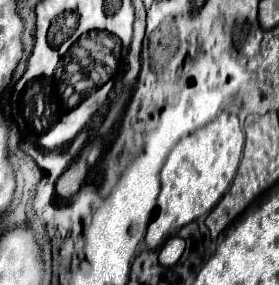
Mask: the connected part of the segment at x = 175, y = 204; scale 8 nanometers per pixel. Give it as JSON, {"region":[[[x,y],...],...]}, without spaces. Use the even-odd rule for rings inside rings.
{"region":[[[226,111],[220,113],[208,125],[196,129],[194,133],[178,141],[160,173],[162,189],[158,195],[158,213],[148,225],[146,233],[146,243],[150,249],[160,249],[178,229],[198,219],[200,215],[210,213],[216,207],[216,203],[222,199],[222,195],[230,189],[230,183],[234,181],[242,149],[244,131],[240,127],[240,121],[234,113]]]}

